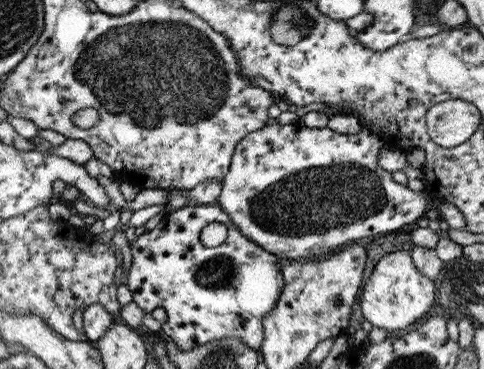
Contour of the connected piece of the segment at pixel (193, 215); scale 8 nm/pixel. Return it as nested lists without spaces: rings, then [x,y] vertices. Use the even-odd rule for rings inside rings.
[[[216,204],[208,206],[184,206],[171,211],[151,230],[145,230],[126,250],[131,257],[130,271],[125,283],[135,302],[144,313],[151,313],[157,307],[163,307],[168,318],[161,331],[171,337],[181,351],[193,347],[222,341],[235,336],[249,347],[260,351],[264,338],[263,320],[276,303],[282,292],[281,261],[270,251],[257,245],[252,239],[241,233],[240,229],[225,215],[225,211]],[[221,222],[228,227],[227,239],[219,247],[205,247],[200,240],[203,227],[209,223]]]

